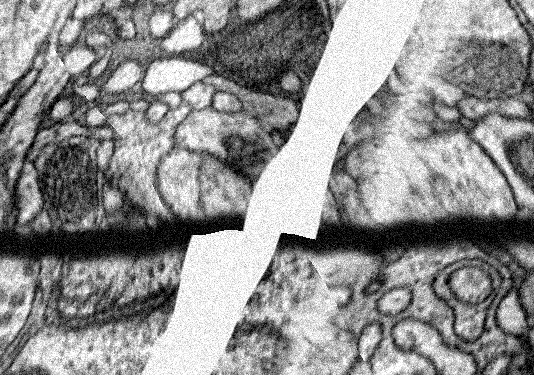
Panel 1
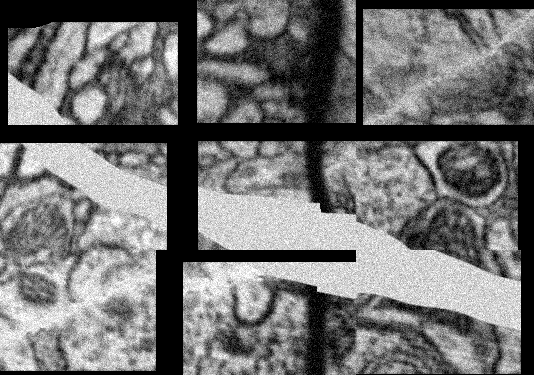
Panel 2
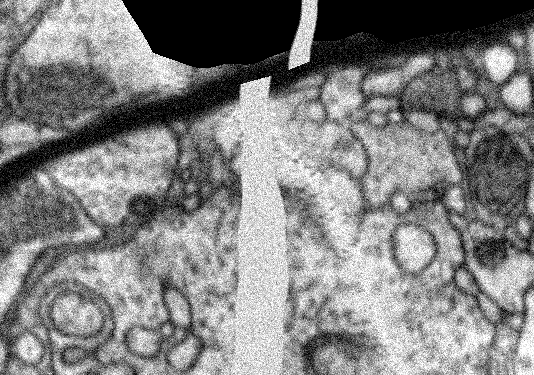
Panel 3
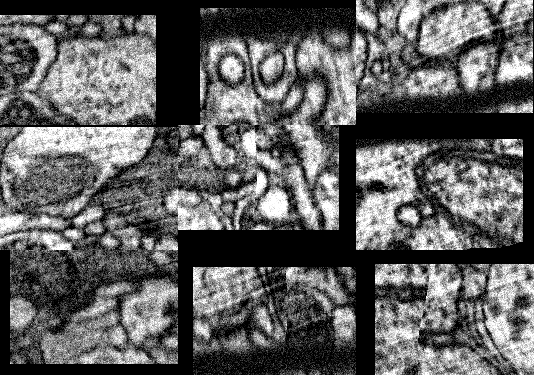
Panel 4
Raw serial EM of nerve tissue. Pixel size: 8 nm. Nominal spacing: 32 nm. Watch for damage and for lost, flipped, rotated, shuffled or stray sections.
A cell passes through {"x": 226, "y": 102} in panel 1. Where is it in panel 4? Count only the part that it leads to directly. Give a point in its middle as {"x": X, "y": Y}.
{"x": 116, "y": 337}

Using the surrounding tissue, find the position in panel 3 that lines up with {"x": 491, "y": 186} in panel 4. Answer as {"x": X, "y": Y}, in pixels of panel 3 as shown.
{"x": 374, "y": 374}

